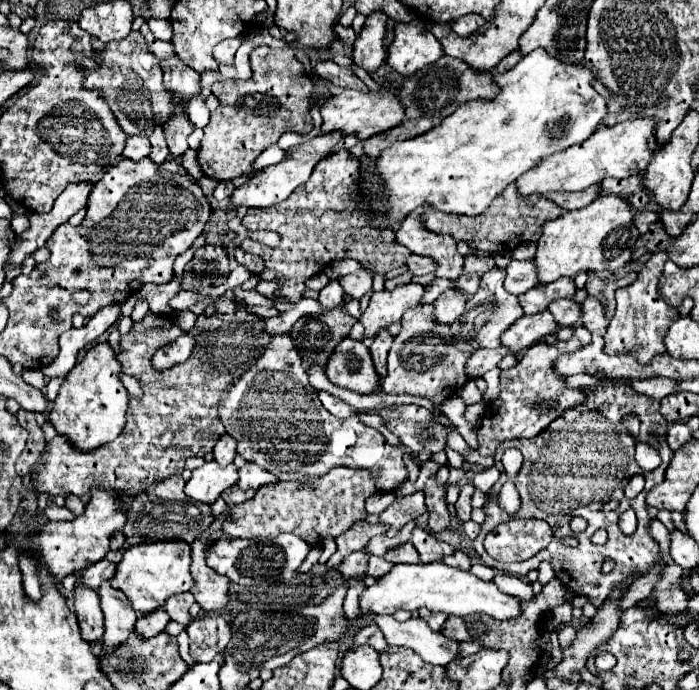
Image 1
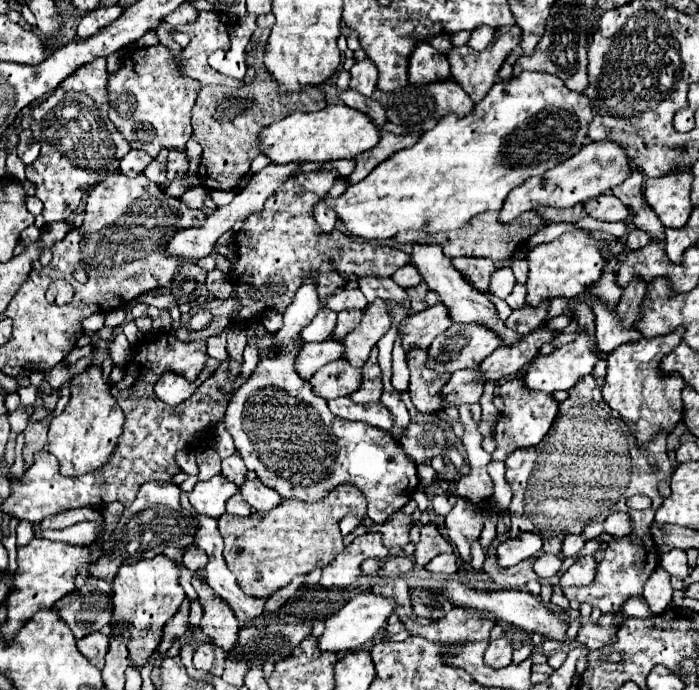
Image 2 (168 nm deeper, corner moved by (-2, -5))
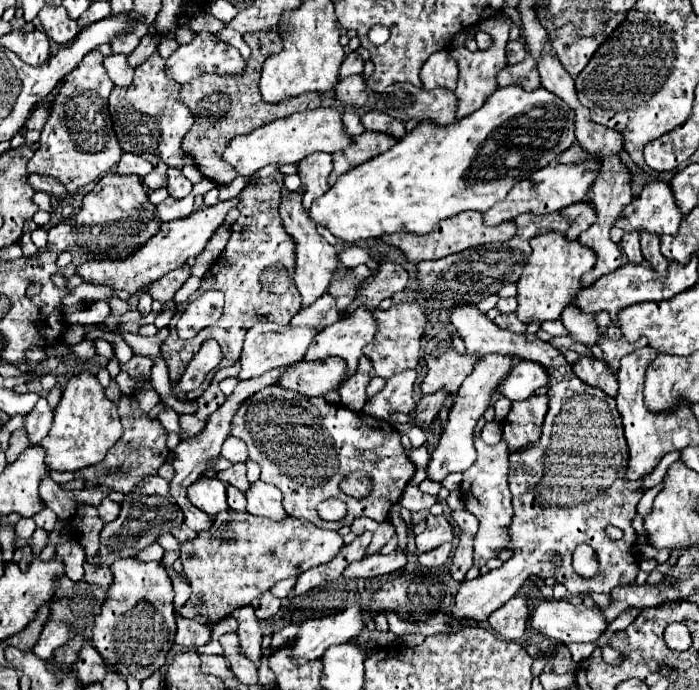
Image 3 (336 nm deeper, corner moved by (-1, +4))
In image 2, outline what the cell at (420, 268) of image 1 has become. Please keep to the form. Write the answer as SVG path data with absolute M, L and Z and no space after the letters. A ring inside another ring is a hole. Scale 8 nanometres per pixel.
M406 264L406 266L402 266L400 270L396 270L396 272L392 274L392 280L394 280L400 288L408 290L408 288L412 288L412 286L420 284L420 282L422 282L422 276L416 272L416 268L414 268L414 266Z

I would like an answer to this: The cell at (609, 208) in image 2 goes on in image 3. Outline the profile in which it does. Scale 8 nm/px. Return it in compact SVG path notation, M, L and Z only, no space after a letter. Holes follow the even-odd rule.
M579 201L579 203L571 205L571 207L565 207L561 213L563 213L567 219L573 221L571 229L565 233L567 239L577 239L579 233L583 233L585 229L589 229L589 227L595 223L595 217L597 217L593 205L587 203L587 201Z

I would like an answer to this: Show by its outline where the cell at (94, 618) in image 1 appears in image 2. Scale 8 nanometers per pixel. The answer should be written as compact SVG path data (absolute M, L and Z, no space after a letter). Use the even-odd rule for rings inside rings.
M96 632L88 634L82 640L78 640L78 650L88 658L92 666L98 670L104 668L104 656L108 652L108 634L106 632Z

